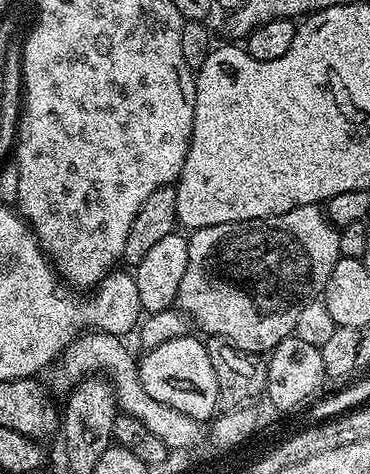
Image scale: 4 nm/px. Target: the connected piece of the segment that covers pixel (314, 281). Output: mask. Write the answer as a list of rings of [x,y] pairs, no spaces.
[[[318,204],[309,206],[297,206],[285,214],[266,216],[260,220],[238,220],[232,224],[218,224],[217,226],[205,226],[196,228],[190,233],[187,241],[189,250],[189,262],[185,262],[185,275],[181,278],[181,286],[177,290],[175,304],[178,311],[182,312],[196,329],[207,332],[208,337],[220,336],[222,340],[228,340],[233,346],[237,346],[243,352],[256,354],[270,353],[281,341],[294,333],[297,326],[297,317],[301,315],[301,309],[322,293],[323,288],[329,282],[329,274],[333,274],[333,266],[339,260],[339,234],[340,229],[327,219],[326,211]]]

